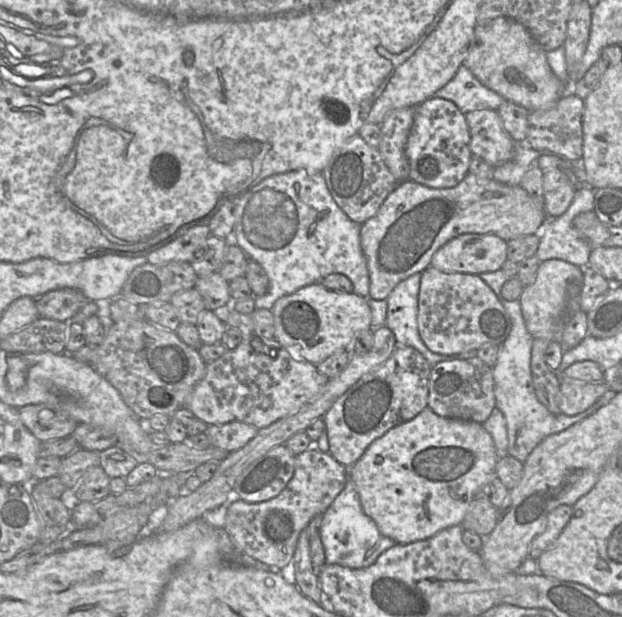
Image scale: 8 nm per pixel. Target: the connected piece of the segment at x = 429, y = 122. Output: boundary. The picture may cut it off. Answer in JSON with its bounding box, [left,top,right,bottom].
[405,97,472,188]

